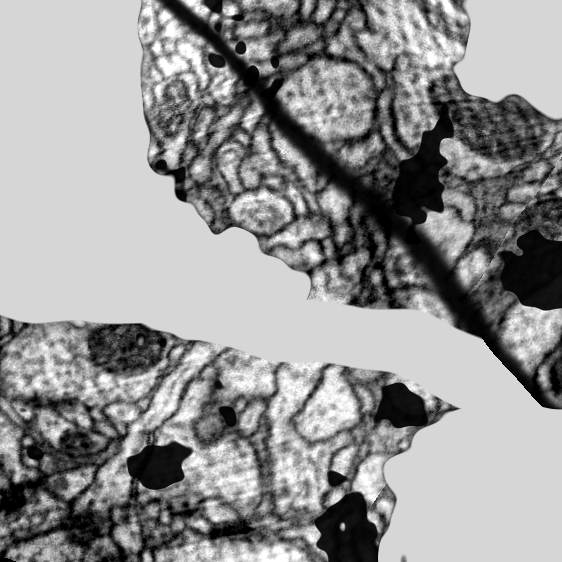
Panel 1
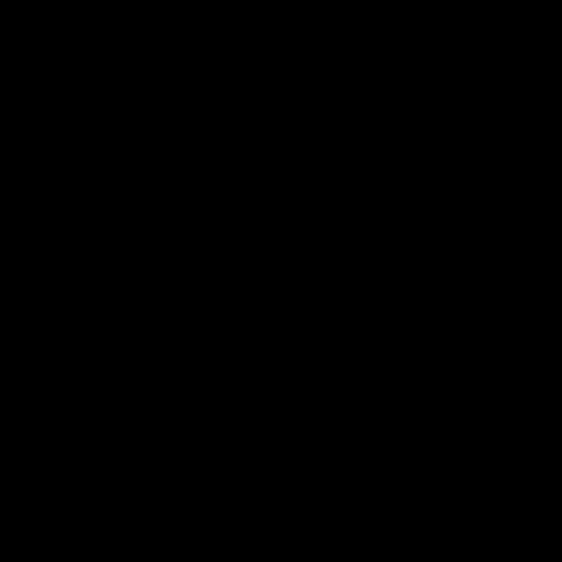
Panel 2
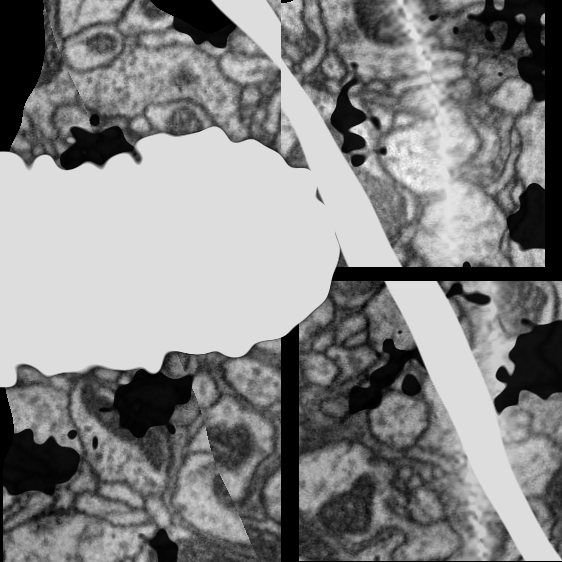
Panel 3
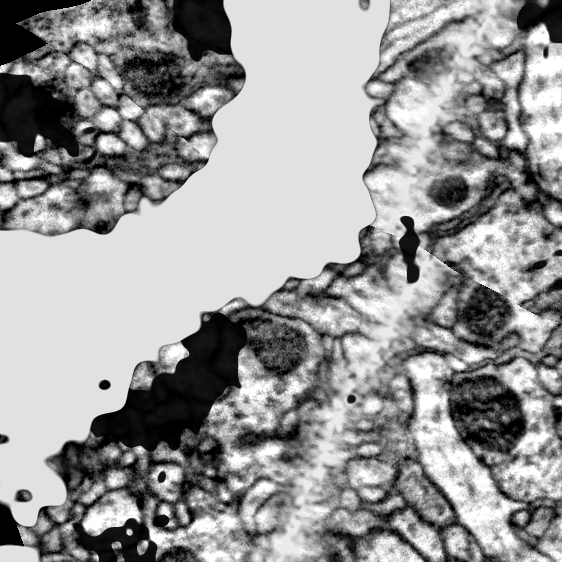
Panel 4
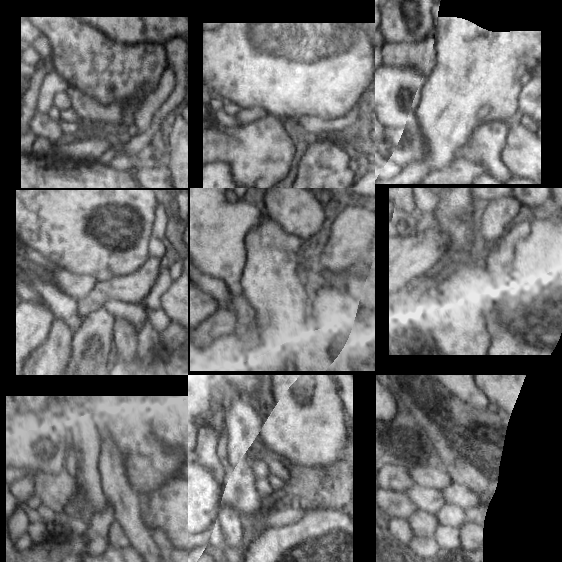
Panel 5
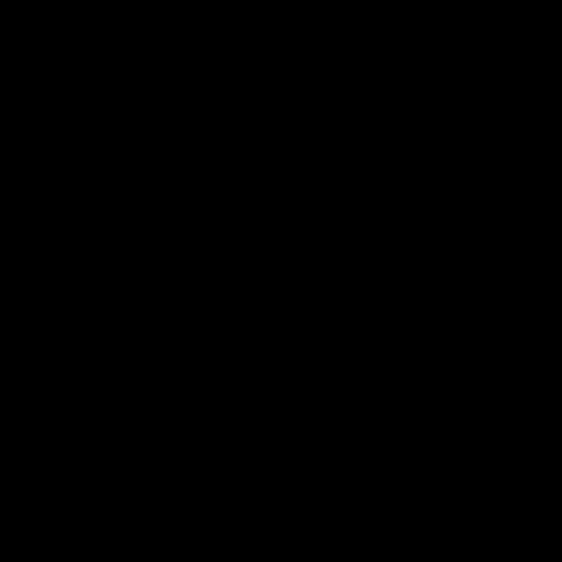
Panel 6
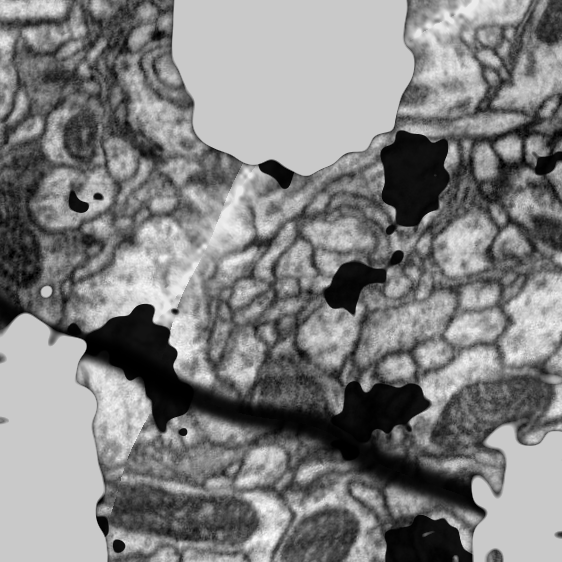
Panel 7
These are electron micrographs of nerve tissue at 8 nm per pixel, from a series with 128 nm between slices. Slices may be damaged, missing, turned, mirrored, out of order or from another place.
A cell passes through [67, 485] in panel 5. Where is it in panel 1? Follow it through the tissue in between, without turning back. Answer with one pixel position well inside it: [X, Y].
[171, 64]

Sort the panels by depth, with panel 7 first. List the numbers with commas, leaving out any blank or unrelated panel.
7, 3, 4, 1, 5

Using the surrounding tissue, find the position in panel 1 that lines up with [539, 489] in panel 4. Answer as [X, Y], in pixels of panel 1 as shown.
[30, 337]

